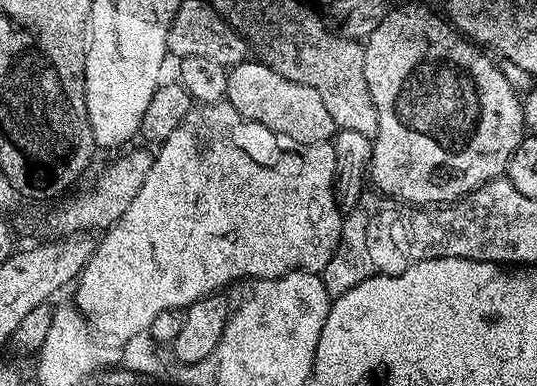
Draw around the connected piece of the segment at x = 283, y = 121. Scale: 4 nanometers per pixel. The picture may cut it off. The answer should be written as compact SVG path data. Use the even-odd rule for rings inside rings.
M261 60L244 61L227 73L225 101L243 120L260 124L271 135L278 137L279 134L295 142L298 148L330 142L336 133L332 115L324 108L324 100L320 100L316 88L284 80L284 76L269 70Z

